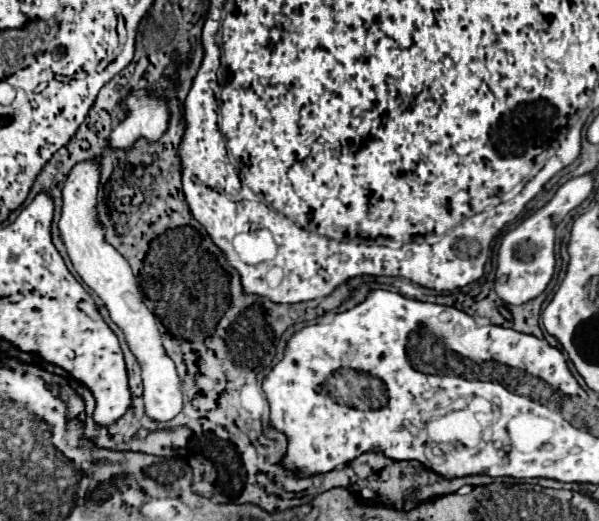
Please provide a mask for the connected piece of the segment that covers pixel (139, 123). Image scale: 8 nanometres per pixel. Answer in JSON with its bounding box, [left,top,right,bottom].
[110,91,168,149]

